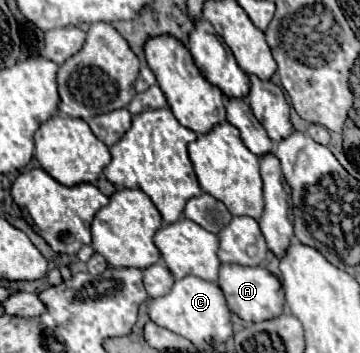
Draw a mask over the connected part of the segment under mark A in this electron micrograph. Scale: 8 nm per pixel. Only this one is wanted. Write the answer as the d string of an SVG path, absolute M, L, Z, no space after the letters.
M221 264L217 286L223 290L227 306L233 314L247 322L263 322L271 316L279 316L283 312L283 288L279 280L261 266L241 266L241 264Z

